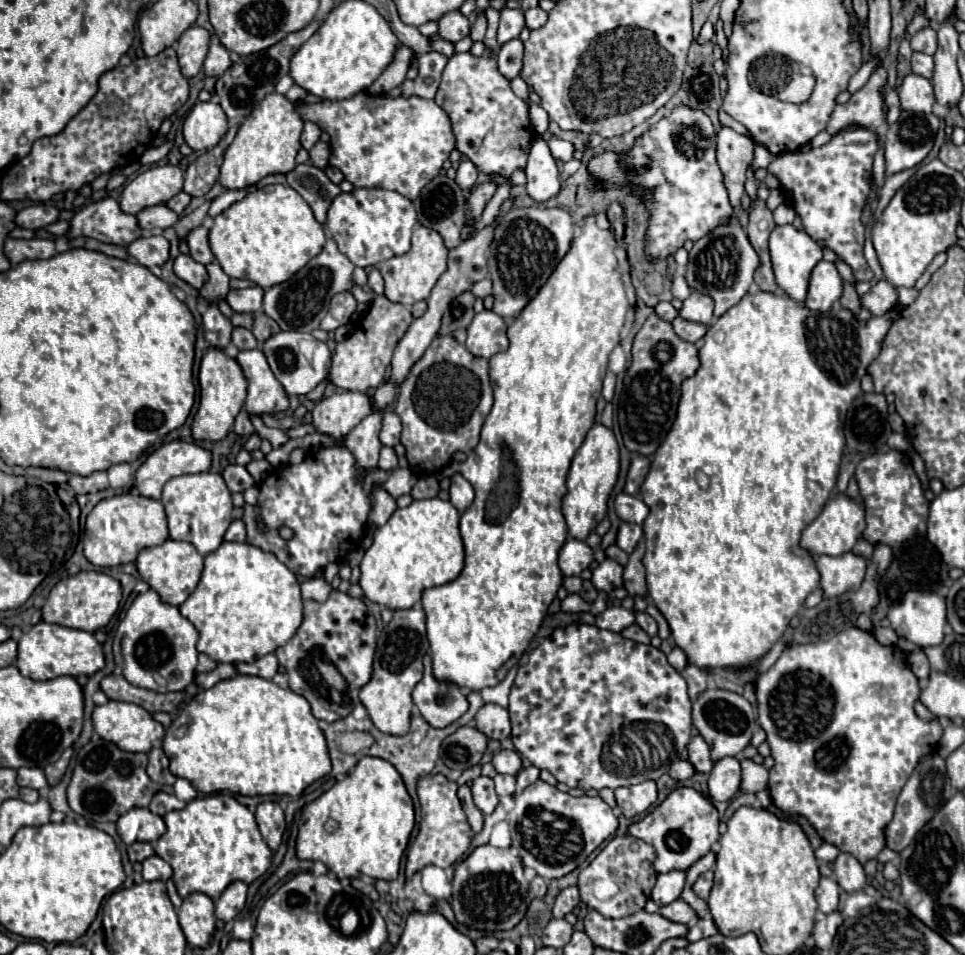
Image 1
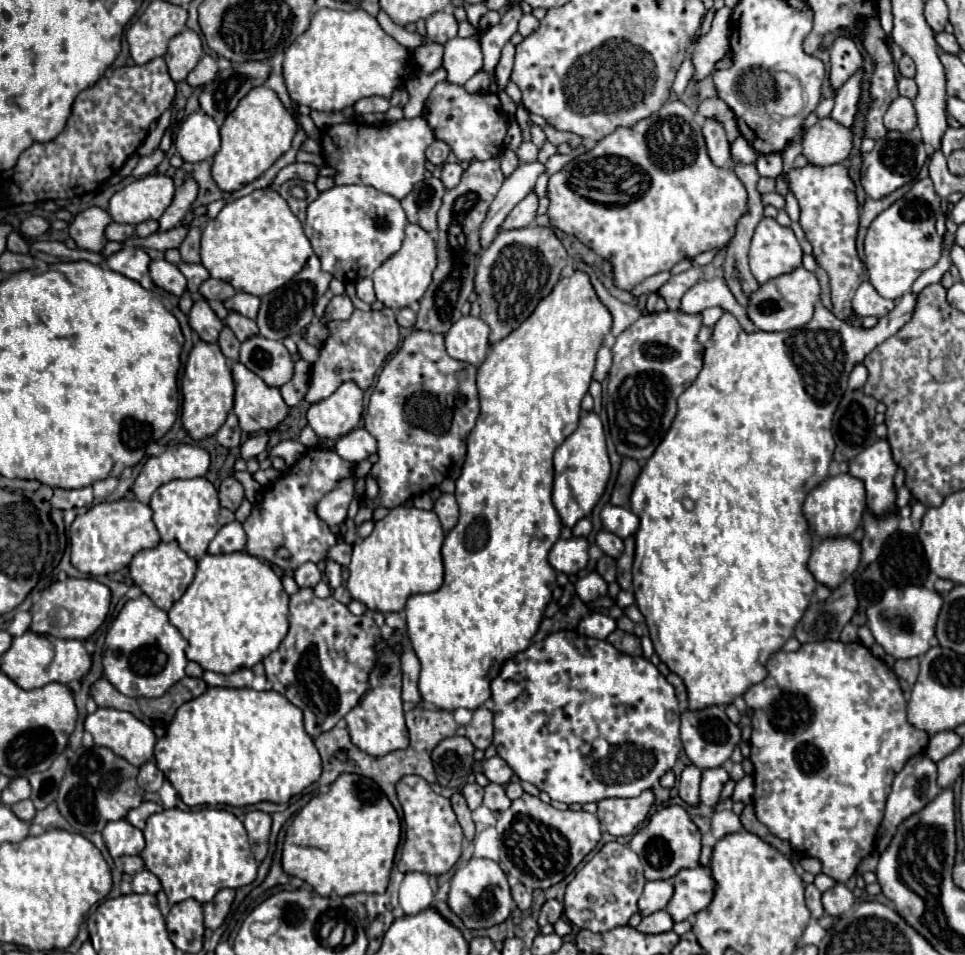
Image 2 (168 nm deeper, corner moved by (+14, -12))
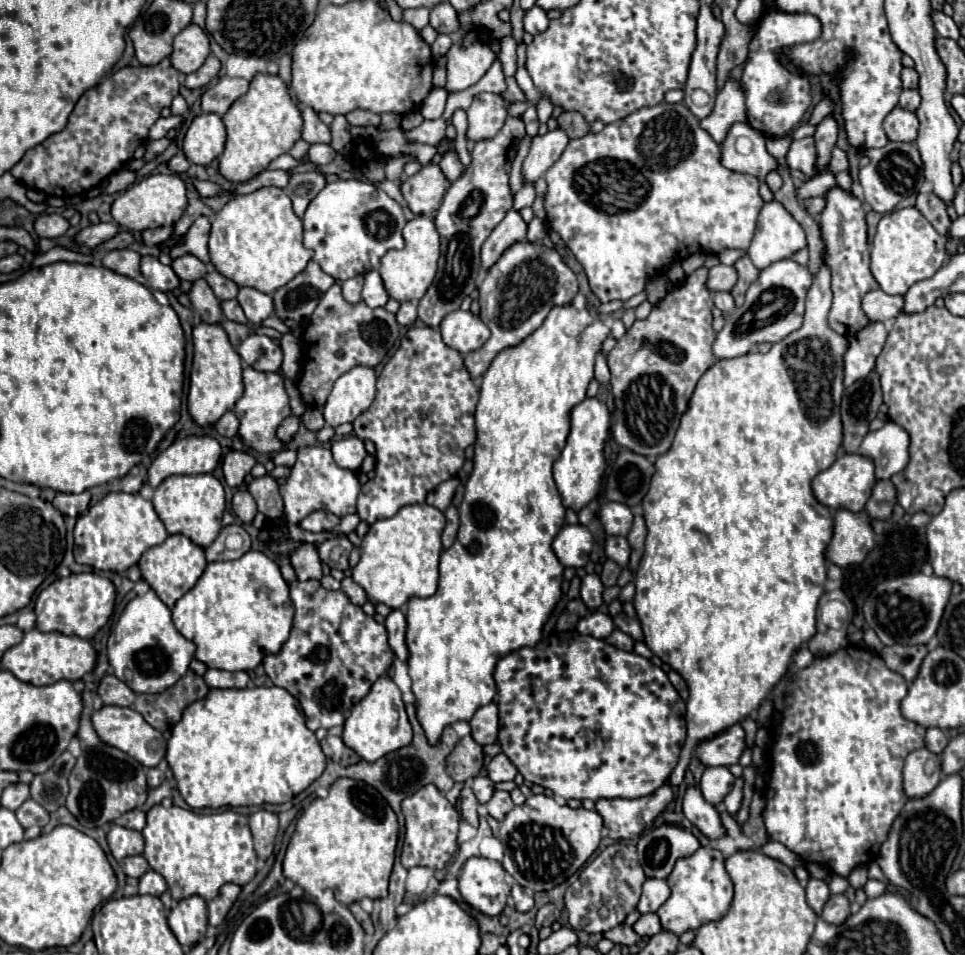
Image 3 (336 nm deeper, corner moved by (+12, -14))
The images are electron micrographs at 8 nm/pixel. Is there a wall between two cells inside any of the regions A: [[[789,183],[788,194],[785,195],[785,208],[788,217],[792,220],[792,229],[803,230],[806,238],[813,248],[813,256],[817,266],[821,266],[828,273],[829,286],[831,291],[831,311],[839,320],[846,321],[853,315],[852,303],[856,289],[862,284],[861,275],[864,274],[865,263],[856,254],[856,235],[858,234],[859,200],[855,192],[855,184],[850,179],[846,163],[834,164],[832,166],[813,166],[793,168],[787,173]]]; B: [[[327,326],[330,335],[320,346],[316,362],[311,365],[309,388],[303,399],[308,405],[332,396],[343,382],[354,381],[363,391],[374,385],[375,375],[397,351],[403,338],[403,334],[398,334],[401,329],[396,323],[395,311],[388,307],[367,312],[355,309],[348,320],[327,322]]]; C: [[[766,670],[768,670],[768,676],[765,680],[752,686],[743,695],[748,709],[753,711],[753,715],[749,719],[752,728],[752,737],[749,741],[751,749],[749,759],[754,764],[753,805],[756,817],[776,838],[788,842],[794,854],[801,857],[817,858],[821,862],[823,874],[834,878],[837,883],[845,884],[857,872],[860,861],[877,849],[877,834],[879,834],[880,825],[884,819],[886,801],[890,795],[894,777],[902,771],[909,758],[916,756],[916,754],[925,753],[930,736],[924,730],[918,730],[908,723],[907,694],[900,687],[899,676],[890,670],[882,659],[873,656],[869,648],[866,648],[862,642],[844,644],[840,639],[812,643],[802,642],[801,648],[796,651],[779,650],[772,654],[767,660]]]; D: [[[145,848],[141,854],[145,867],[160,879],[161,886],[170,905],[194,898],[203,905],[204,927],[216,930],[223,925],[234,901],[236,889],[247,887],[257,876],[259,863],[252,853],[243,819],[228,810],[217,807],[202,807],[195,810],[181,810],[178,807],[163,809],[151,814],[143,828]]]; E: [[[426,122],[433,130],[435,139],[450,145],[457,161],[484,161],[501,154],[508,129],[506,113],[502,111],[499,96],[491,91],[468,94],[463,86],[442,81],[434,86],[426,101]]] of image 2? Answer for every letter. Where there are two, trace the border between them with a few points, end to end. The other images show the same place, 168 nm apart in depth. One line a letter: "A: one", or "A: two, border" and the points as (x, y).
A: two, border (789, 187), (798, 204), (798, 224), (802, 229)
B: one
C: one
D: two, border (235, 889), (222, 888), (203, 905)
E: one

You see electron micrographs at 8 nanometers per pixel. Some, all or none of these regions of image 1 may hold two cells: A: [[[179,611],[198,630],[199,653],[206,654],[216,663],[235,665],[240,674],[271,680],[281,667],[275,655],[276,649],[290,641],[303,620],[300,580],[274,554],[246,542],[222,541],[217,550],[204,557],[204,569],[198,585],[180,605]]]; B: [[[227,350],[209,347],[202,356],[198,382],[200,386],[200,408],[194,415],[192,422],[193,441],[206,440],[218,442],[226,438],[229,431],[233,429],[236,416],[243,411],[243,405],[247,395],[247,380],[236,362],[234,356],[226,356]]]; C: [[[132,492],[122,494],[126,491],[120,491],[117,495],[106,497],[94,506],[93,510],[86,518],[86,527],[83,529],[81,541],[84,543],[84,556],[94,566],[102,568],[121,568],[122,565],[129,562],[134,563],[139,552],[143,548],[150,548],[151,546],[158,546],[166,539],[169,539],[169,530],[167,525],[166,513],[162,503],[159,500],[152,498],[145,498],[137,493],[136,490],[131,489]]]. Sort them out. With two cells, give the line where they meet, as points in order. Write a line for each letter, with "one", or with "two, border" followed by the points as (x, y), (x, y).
A: two, border (274, 653), (266, 653), (251, 662), (237, 662), (234, 664)
B: one
C: one

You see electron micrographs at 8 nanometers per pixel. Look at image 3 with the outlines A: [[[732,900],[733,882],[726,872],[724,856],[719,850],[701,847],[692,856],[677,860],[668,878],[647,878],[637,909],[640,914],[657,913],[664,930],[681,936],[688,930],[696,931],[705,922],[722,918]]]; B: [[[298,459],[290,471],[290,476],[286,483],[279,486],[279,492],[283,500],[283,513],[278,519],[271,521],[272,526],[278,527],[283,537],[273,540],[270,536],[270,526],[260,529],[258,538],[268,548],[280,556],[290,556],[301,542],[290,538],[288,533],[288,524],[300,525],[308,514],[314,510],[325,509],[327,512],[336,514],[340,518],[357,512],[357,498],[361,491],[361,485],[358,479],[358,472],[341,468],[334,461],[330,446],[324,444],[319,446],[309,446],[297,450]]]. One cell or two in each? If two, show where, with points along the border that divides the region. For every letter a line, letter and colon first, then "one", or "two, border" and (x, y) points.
A: two, border (665, 878), (670, 892), (659, 906), (657, 912)
B: one

